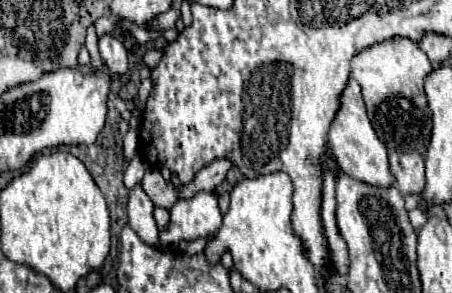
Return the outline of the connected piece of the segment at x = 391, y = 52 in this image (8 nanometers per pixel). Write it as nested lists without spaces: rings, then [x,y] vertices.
[[[393,38],[377,44],[351,60],[351,78],[359,82],[369,120],[389,150],[413,150],[425,154],[425,146],[429,144],[431,118],[425,102],[423,82],[431,72],[433,66],[429,58],[419,50],[415,42],[405,38]]]

